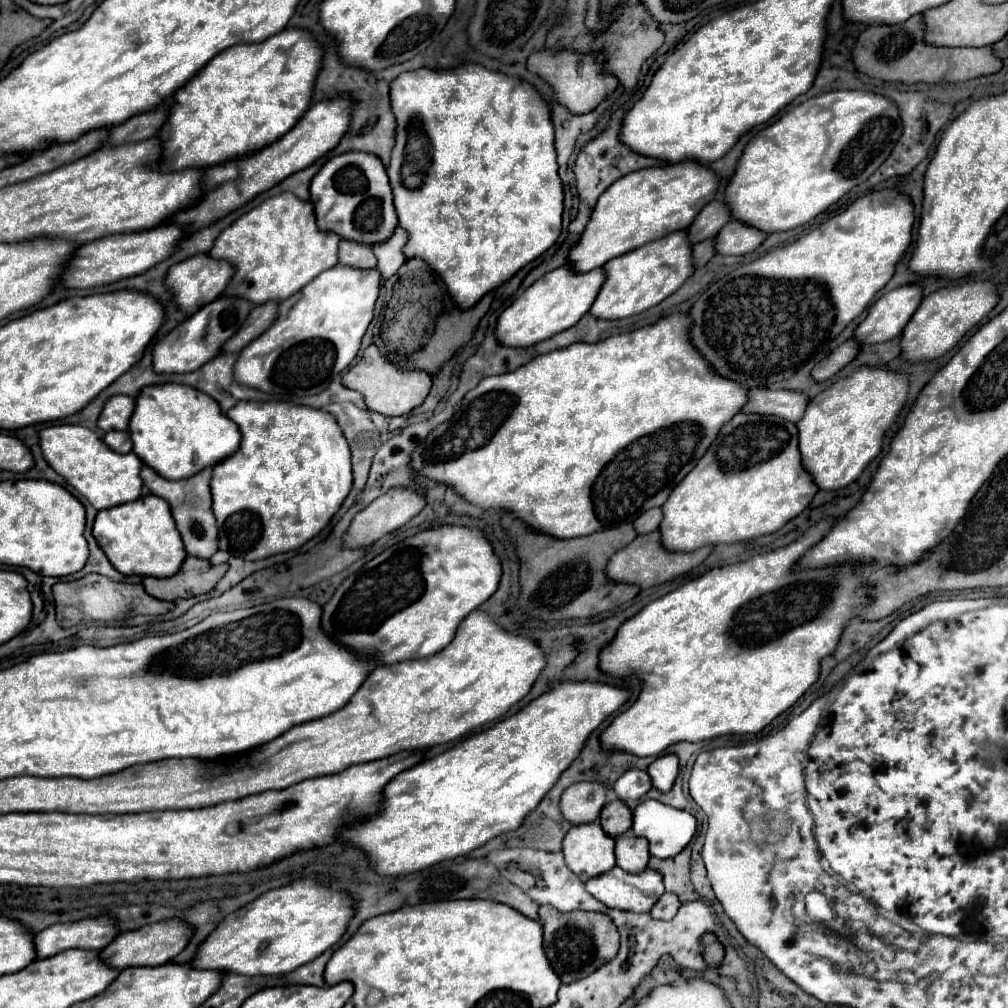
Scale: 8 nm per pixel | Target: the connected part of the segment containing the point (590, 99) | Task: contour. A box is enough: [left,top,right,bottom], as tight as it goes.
[528,50,618,114]

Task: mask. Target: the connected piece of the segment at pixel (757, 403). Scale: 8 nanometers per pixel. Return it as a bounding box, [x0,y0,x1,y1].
[742,390,808,422]

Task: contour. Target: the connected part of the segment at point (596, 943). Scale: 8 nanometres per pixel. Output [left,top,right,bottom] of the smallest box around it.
[538,906,618,984]

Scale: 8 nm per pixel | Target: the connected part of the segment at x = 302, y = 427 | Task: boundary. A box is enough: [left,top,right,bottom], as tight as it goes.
[212,402,352,562]

